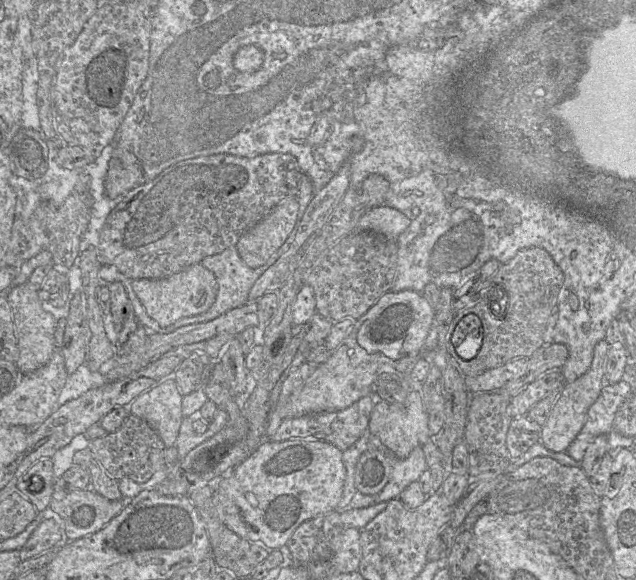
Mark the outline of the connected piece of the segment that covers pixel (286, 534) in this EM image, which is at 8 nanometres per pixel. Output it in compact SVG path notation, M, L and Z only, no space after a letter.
M318 439L263 440L246 460L212 484L212 496L230 530L269 550L279 550L303 522L337 510L345 478L343 451L330 443Z

